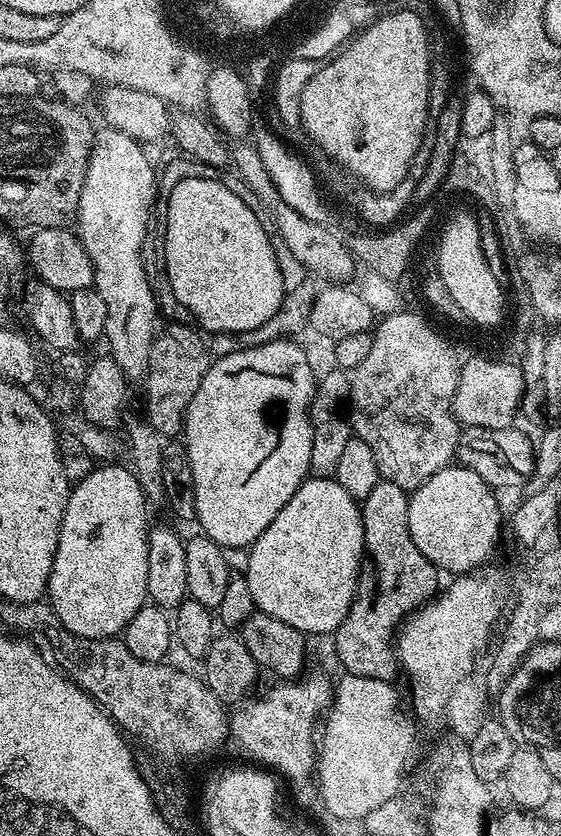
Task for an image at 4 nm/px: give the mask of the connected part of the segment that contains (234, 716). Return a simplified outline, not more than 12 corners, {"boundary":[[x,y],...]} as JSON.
{"boundary":[[308,670],[231,713],[231,739],[296,784],[317,771],[333,677]]}

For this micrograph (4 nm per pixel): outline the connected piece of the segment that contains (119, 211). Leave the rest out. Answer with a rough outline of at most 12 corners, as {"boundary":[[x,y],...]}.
{"boundary":[[97,131],[74,231],[106,302],[107,351],[147,377],[158,332],[142,238],[143,143]]}

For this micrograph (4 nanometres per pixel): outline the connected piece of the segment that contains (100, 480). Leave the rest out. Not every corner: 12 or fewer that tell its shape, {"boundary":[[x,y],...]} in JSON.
{"boundary":[[131,467],[71,485],[46,600],[87,640],[148,600],[148,507]]}

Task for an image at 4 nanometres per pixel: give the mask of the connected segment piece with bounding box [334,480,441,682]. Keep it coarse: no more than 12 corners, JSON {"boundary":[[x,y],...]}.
{"boundary":[[408,497],[362,501],[372,580],[334,633],[350,675],[395,681],[398,629],[441,573],[410,538]]}

